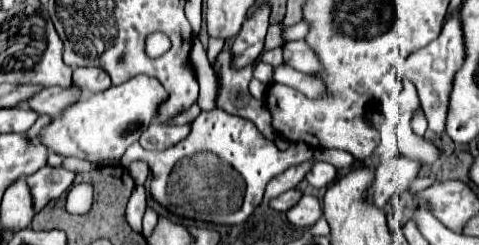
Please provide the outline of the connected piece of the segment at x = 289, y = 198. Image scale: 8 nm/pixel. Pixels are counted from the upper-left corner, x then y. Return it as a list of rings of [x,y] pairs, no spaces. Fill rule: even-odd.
[[[289,189],[289,191],[285,191],[283,195],[279,195],[279,199],[275,199],[275,201],[271,203],[271,207],[273,207],[275,211],[287,213],[301,197],[303,197],[303,191],[301,191],[301,189]]]

